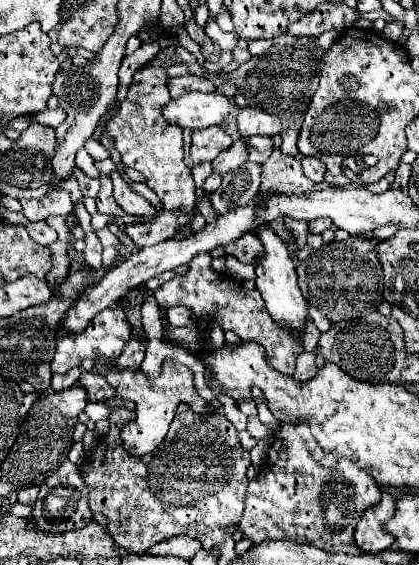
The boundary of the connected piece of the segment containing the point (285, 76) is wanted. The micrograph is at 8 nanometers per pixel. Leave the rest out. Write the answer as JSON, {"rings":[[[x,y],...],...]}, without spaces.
{"rings":[[[300,36],[294,44],[272,48],[266,54],[252,56],[248,62],[240,64],[236,72],[230,74],[230,78],[236,80],[238,94],[234,98],[236,108],[254,106],[262,108],[270,114],[276,114],[282,118],[282,154],[296,156],[296,140],[300,134],[300,126],[304,120],[304,112],[310,104],[310,98],[314,90],[318,88],[320,78],[320,60],[324,58],[324,50],[316,44],[316,36]]]}

